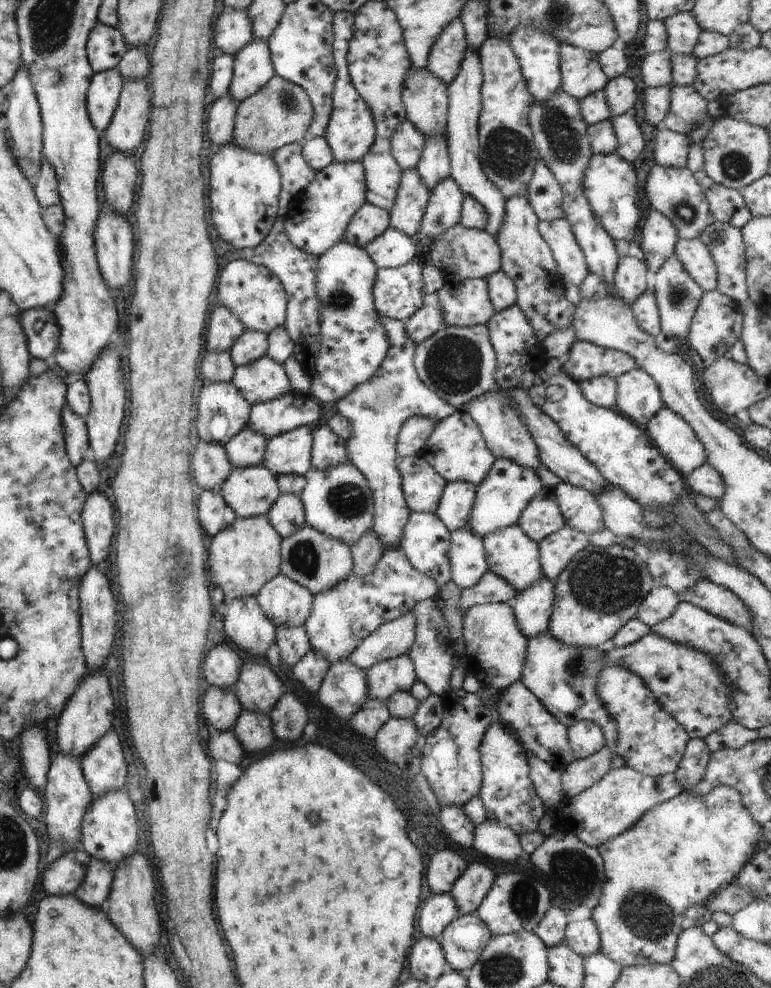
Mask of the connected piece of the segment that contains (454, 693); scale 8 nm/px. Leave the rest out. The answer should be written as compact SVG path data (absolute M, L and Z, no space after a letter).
M463 689L449 690L442 697L443 715L441 724L425 736L422 748L420 773L429 784L429 790L443 804L463 804L479 793L481 787L479 746L487 726L495 720L495 715L476 694Z

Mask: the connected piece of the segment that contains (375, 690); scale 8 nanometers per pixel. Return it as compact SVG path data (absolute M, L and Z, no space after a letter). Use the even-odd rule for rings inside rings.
M407 652L395 658L379 660L365 670L368 698L384 702L393 692L408 692L416 682L413 664Z

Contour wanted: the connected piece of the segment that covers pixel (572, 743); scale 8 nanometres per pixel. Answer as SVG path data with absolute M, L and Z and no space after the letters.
M585 720L567 727L567 741L574 760L586 758L604 746L603 732L593 722Z

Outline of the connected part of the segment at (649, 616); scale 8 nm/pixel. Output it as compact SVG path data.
M655 586L641 602L635 619L643 622L647 627L653 628L655 624L667 620L675 612L679 602L679 596L673 590L669 590L665 586Z

